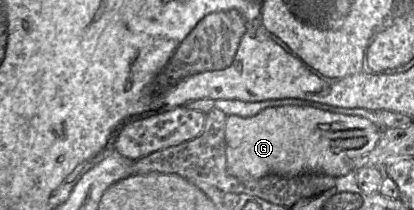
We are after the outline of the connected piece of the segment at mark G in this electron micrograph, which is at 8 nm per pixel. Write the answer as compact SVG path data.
M309 106L269 107L252 117L229 115L225 125L227 167L241 180L271 174L289 178L309 172L341 177L354 172L355 162L374 149L381 134L381 128L363 117Z

